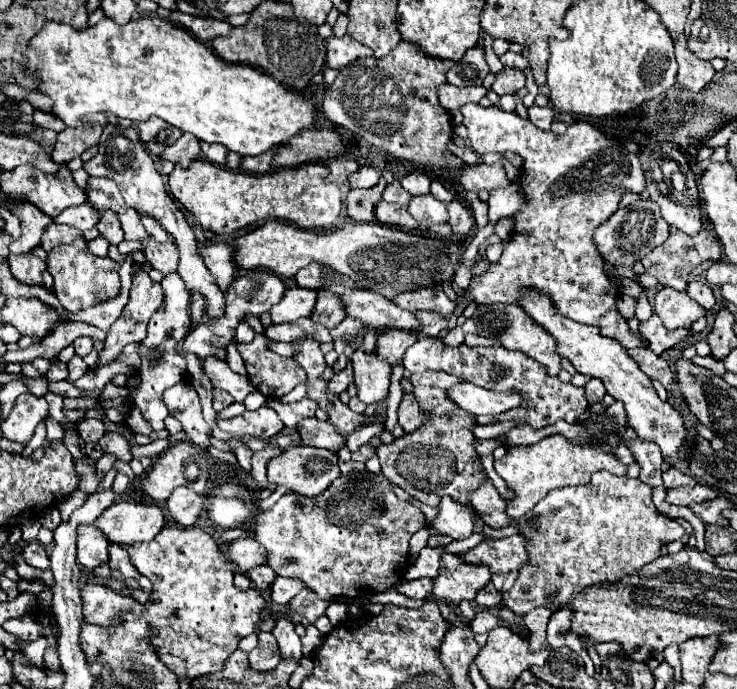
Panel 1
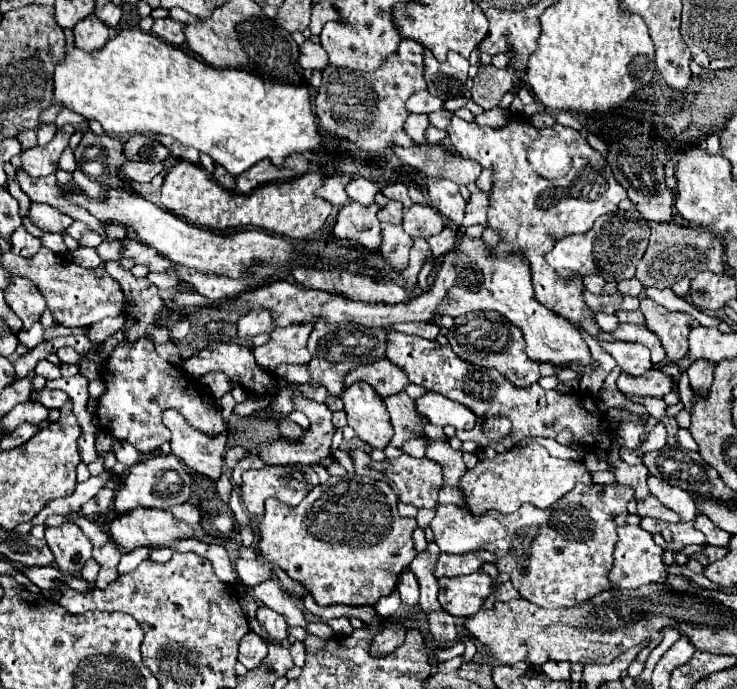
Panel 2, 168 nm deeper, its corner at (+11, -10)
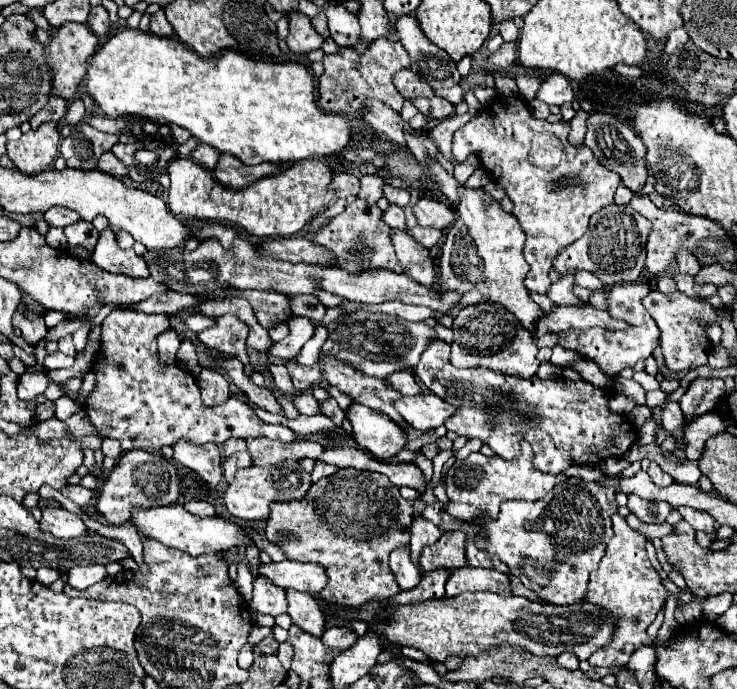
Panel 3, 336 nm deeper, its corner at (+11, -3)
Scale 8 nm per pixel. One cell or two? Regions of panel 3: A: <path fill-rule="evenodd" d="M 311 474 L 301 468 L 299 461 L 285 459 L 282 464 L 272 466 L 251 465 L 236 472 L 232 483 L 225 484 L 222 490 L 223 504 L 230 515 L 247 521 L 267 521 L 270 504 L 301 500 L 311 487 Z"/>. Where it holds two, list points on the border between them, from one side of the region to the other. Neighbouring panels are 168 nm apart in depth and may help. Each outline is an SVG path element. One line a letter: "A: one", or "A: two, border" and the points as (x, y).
A: one

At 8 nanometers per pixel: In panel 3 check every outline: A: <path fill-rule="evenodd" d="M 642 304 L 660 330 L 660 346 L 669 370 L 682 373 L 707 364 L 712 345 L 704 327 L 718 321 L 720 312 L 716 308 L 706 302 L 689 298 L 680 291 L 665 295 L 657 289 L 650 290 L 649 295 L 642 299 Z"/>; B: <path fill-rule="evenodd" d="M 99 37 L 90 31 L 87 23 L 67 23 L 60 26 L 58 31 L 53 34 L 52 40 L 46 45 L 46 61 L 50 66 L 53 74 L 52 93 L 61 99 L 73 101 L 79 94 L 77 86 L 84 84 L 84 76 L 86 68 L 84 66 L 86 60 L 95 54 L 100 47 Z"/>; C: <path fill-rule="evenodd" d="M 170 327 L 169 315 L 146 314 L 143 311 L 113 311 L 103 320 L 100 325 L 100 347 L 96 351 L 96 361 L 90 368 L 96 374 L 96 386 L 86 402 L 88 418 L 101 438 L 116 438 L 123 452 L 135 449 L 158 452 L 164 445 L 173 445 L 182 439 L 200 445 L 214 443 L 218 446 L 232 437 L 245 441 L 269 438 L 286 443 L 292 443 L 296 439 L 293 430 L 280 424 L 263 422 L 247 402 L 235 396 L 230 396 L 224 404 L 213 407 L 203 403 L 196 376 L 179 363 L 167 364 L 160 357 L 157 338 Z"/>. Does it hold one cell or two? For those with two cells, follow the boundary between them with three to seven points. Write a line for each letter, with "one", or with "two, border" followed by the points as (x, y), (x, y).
A: one
B: one
C: one

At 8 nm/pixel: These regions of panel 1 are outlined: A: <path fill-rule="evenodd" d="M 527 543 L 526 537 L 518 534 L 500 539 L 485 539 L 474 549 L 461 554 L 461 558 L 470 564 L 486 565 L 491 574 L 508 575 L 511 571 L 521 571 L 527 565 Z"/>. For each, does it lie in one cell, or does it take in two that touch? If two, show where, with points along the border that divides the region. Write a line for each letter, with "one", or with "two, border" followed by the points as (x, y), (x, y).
A: one

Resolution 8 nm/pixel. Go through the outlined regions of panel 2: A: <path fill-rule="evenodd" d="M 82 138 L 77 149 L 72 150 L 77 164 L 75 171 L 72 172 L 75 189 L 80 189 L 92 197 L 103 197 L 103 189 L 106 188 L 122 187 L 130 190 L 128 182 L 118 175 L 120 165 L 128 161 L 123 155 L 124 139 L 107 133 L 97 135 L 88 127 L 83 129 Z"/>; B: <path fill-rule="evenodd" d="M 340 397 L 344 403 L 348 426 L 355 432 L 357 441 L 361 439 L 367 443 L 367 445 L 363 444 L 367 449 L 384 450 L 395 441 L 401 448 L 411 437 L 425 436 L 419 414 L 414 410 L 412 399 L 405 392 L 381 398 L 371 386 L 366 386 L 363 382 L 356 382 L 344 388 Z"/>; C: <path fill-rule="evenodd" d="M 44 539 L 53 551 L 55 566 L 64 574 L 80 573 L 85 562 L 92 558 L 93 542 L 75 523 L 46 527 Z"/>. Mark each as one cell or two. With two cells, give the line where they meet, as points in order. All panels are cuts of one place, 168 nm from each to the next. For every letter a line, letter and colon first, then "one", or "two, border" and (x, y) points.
A: one
B: two, border (382, 398), (381, 402), (388, 413), (393, 427), (392, 441)
C: one

